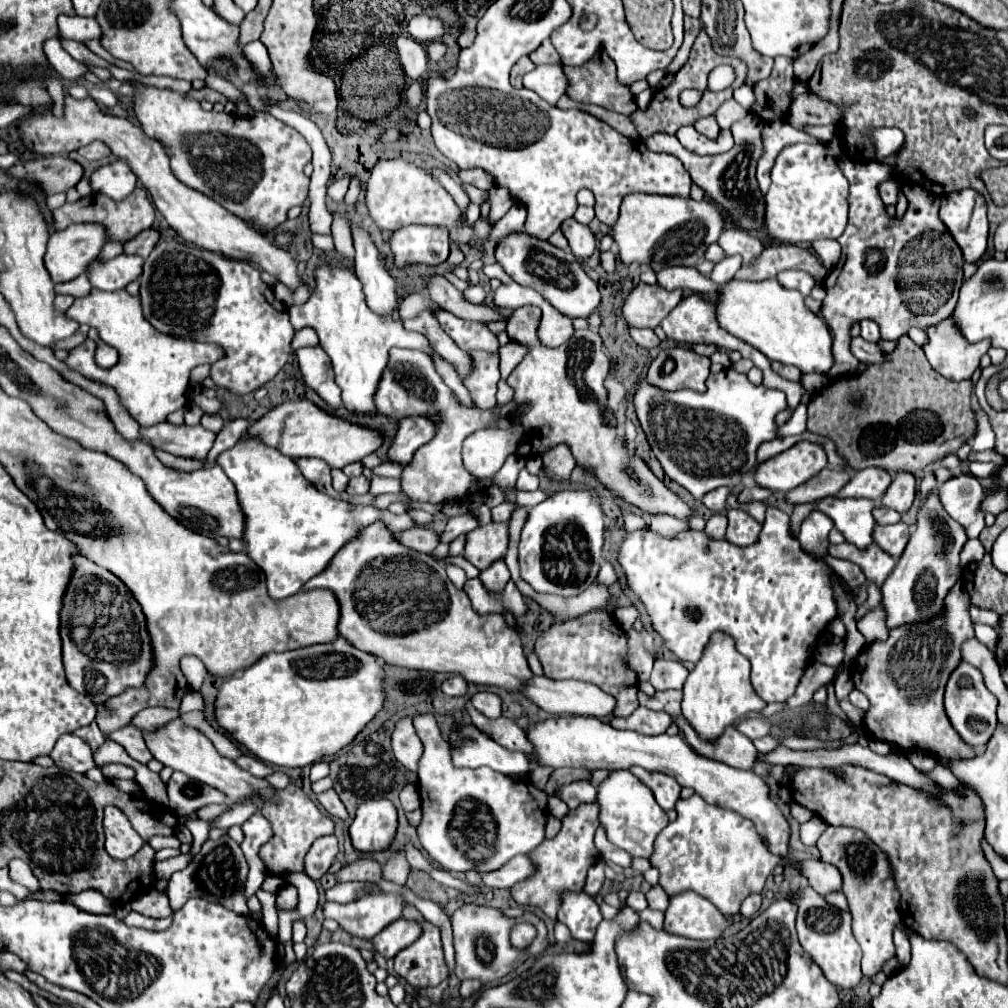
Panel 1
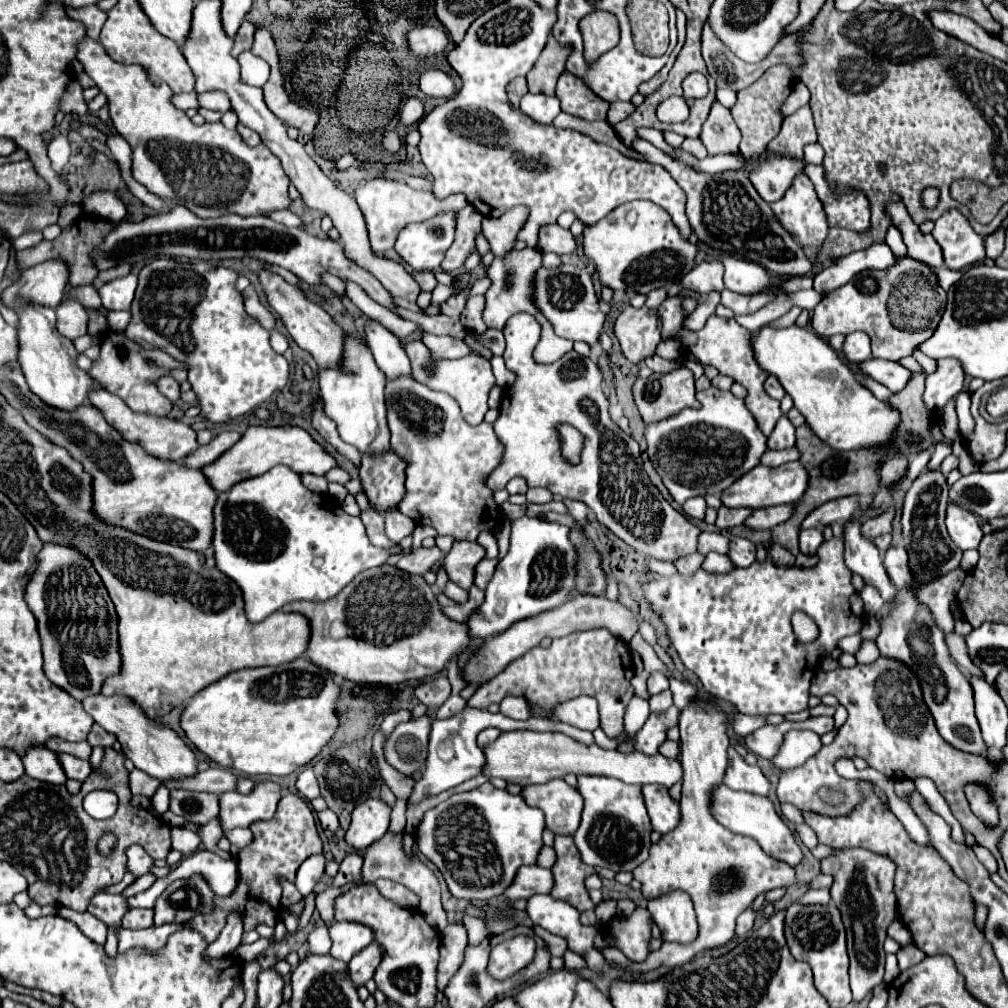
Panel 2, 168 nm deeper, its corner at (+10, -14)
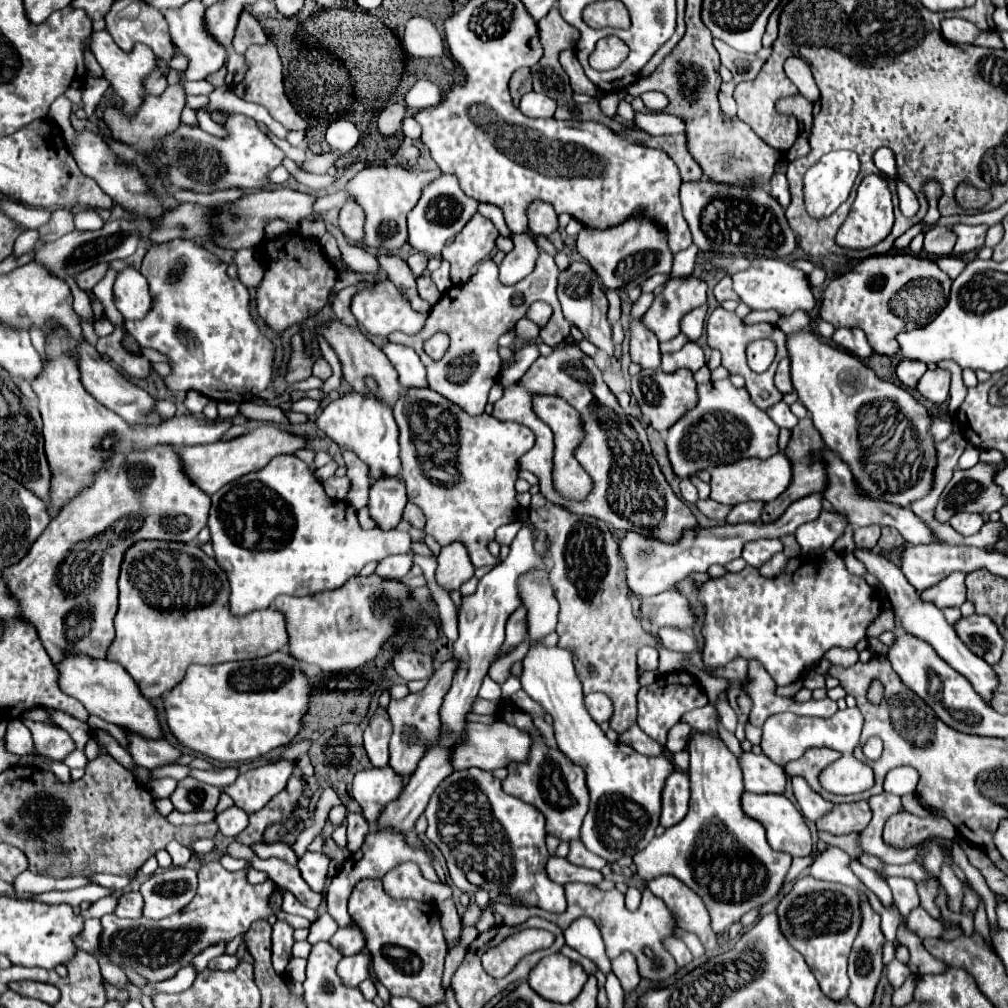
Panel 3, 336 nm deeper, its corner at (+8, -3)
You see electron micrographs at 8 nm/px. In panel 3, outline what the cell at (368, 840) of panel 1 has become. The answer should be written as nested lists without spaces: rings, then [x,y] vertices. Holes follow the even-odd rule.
[[[390,765],[362,769],[354,775],[352,795],[360,803],[362,813],[370,825],[376,823],[380,809],[400,795],[402,785],[402,775]]]

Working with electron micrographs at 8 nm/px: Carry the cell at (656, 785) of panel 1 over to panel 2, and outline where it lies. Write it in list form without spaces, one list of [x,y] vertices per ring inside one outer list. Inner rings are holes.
[[[642,786],[642,794],[644,794],[644,804],[648,810],[648,816],[652,820],[652,828],[660,834],[670,832],[678,820],[680,820],[680,808],[678,802],[674,802],[668,794],[668,790],[660,788],[660,786]]]

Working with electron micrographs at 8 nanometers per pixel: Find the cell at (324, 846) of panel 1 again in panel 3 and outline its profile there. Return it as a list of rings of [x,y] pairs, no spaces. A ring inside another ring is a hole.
[[[322,851],[318,853],[306,853],[298,861],[298,869],[302,873],[302,879],[316,891],[322,893],[328,883],[328,863],[326,857],[322,857]]]

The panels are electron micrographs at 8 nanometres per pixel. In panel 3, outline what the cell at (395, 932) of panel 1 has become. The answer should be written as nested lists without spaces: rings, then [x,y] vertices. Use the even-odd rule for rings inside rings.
[[[356,953],[354,957],[344,957],[338,963],[338,977],[346,987],[358,987],[364,979],[370,977],[370,955]]]

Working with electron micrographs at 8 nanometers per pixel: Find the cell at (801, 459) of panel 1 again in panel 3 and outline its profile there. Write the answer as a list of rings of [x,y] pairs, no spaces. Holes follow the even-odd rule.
[[[782,453],[772,455],[770,459],[740,459],[730,465],[716,465],[710,471],[710,499],[724,503],[724,505],[736,505],[744,501],[774,501],[786,485],[790,483],[790,461]]]

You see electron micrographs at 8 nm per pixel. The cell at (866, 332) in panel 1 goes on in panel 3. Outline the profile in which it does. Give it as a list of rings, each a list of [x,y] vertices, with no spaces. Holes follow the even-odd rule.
[[[836,329],[832,335],[832,343],[860,359],[866,359],[874,353],[860,329]]]

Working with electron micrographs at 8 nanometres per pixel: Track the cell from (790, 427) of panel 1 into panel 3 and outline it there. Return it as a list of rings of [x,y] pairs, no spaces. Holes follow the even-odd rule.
[[[784,401],[772,405],[770,409],[766,409],[766,413],[768,413],[768,417],[770,417],[778,427],[788,427],[788,429],[792,429],[792,427],[798,423],[798,417],[792,415],[790,407],[788,407]]]

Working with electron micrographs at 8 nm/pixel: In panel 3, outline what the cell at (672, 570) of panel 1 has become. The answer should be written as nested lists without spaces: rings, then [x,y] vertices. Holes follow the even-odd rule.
[[[826,551],[826,561],[804,561],[790,559],[788,567],[782,575],[768,579],[758,573],[754,567],[744,567],[740,573],[726,573],[724,577],[710,579],[700,587],[700,601],[706,605],[706,623],[704,623],[704,663],[708,669],[730,663],[736,657],[744,659],[760,659],[768,669],[778,687],[794,683],[808,669],[824,657],[824,653],[832,647],[854,649],[860,639],[866,637],[868,625],[880,615],[882,601],[876,599],[876,589],[870,587],[862,577],[848,573],[842,557],[834,551]]]

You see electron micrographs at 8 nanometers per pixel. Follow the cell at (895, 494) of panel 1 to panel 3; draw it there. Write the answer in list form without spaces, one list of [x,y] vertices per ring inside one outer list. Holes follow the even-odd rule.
[[[872,525],[872,527],[866,527],[866,529],[856,529],[854,531],[856,549],[874,549],[878,537],[880,537],[880,527],[878,525]]]

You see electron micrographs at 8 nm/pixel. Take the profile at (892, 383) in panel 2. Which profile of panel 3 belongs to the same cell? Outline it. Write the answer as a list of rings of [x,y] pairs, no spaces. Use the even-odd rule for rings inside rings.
[[[898,361],[898,367],[896,367],[896,373],[898,373],[898,379],[906,385],[906,387],[916,387],[918,379],[926,373],[926,363],[918,363],[918,361]]]

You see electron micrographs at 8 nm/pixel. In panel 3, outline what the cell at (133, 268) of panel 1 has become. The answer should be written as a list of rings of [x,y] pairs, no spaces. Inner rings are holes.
[[[134,267],[120,271],[114,283],[114,303],[124,319],[142,319],[152,307],[152,295],[146,277]]]

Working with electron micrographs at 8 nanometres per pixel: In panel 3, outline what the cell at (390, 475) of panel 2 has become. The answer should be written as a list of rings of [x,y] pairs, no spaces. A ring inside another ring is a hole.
[[[378,481],[370,489],[368,513],[382,531],[396,529],[406,505],[406,487],[402,481]]]

